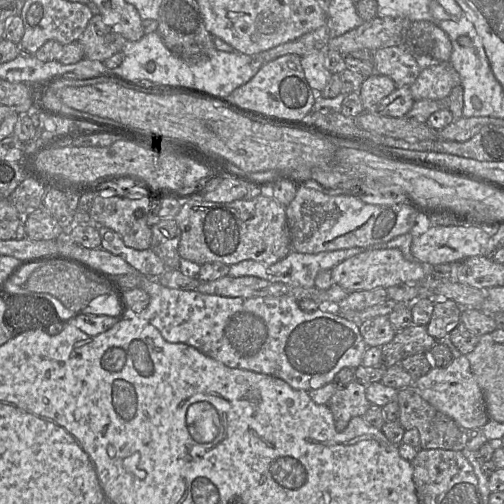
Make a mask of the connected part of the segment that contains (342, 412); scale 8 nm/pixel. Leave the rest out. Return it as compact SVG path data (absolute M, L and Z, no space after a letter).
M356 380L337 389L327 403L337 431L345 430L352 418L362 417L370 405L366 397L366 386Z

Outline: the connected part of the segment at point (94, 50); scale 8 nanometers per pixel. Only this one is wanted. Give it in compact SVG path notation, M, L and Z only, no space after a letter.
M98 13L93 15L77 41L83 49L85 58L104 62L121 52L128 40L106 25Z

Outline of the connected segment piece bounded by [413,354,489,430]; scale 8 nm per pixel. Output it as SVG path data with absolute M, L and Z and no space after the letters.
M465 355L454 358L446 368L432 367L413 381L417 393L435 409L454 420L463 430L482 428L489 420L483 393Z

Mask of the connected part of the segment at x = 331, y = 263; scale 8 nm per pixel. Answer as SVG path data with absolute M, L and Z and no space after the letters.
M354 247L317 254L291 251L285 258L270 265L255 260L231 265L228 275L234 278L254 276L289 286L311 288L315 286L315 278L320 271L331 271L344 260L365 249L367 248Z

